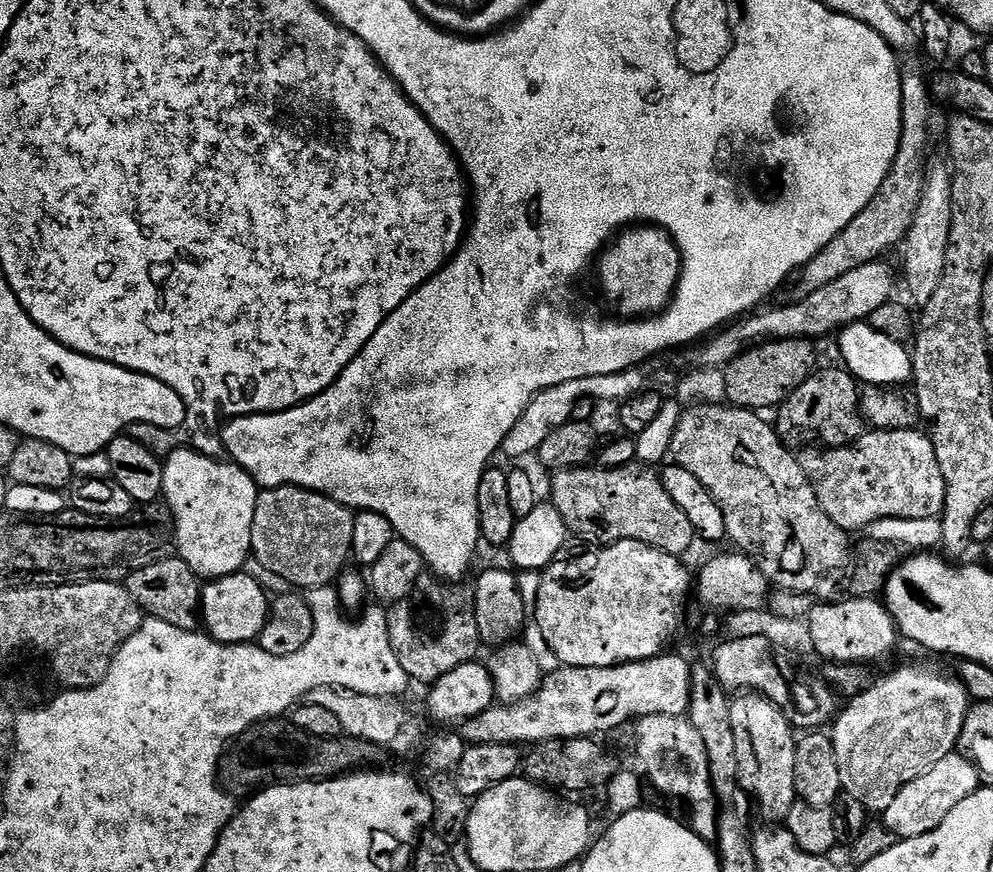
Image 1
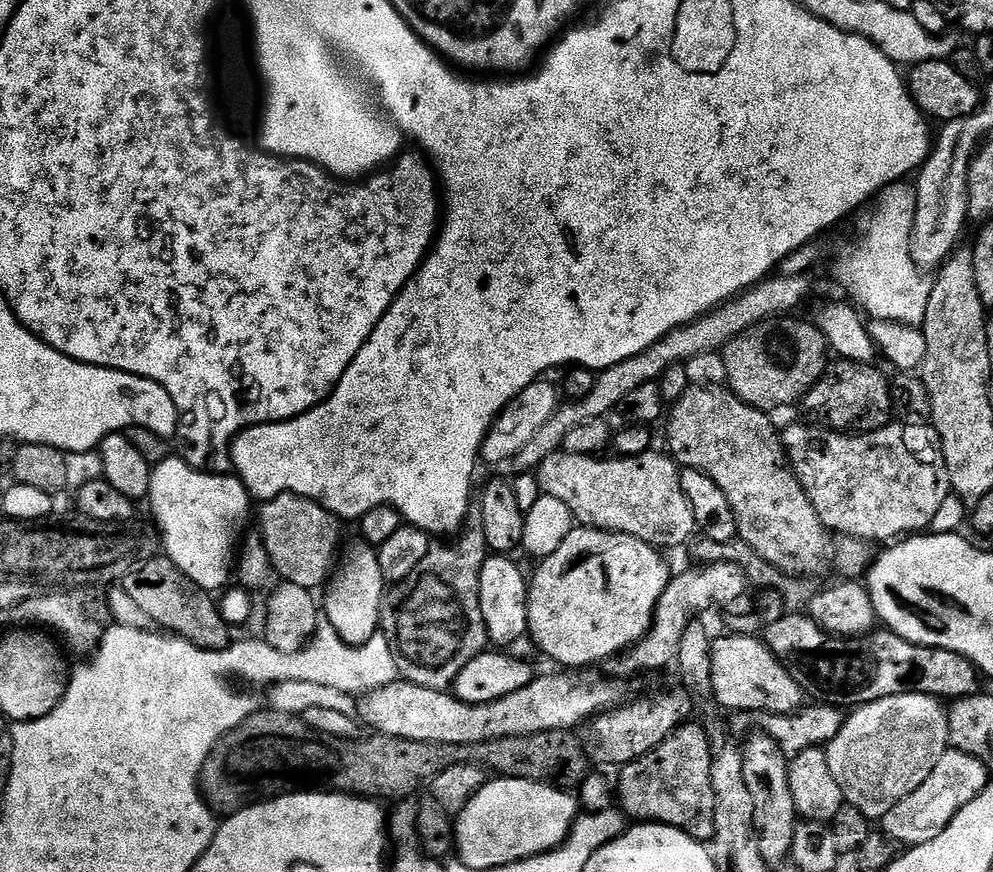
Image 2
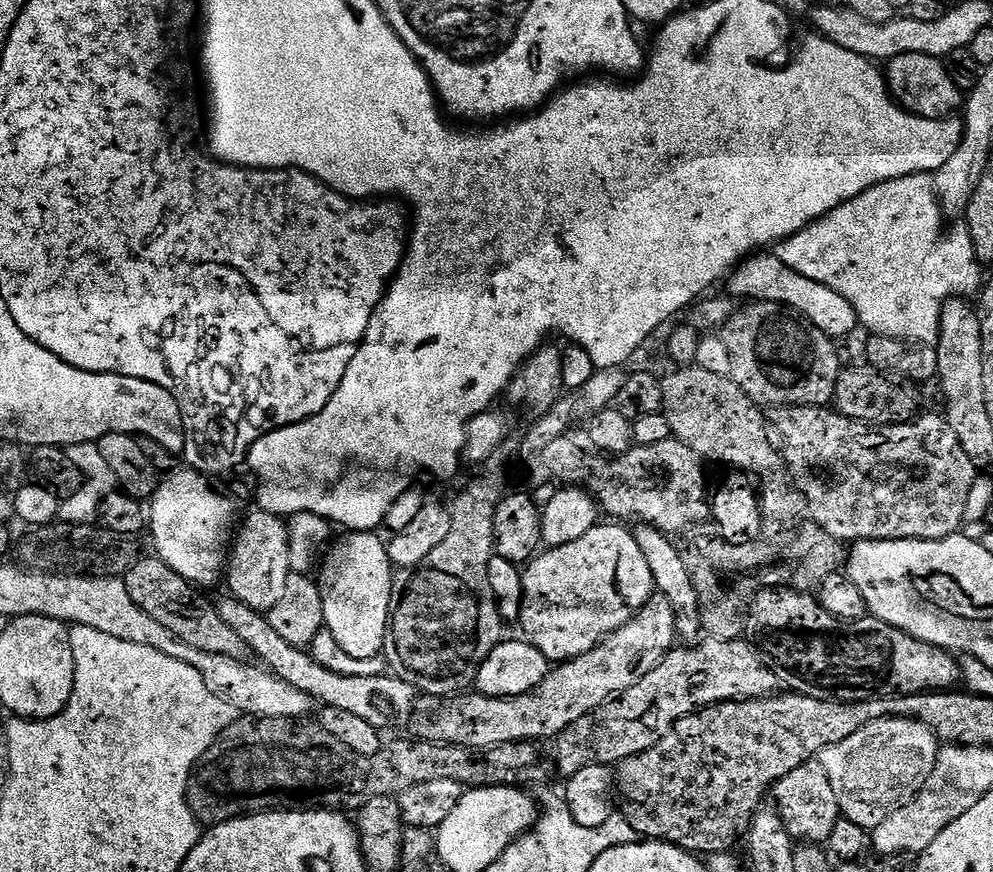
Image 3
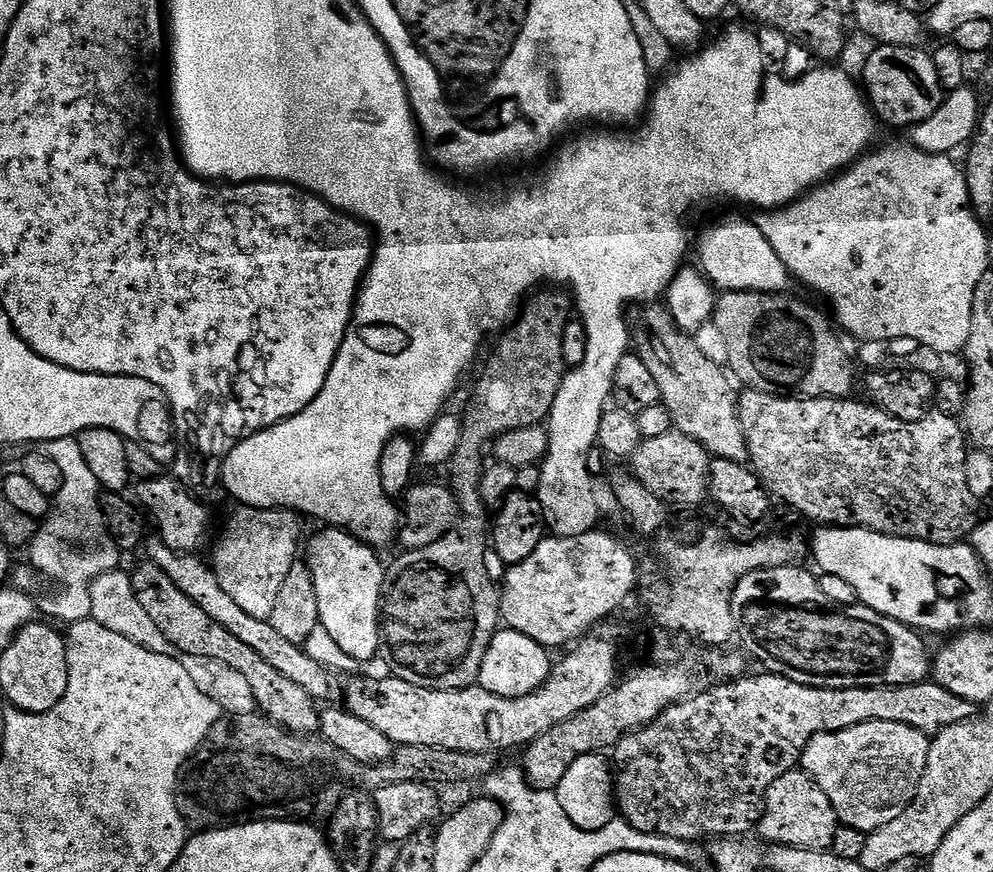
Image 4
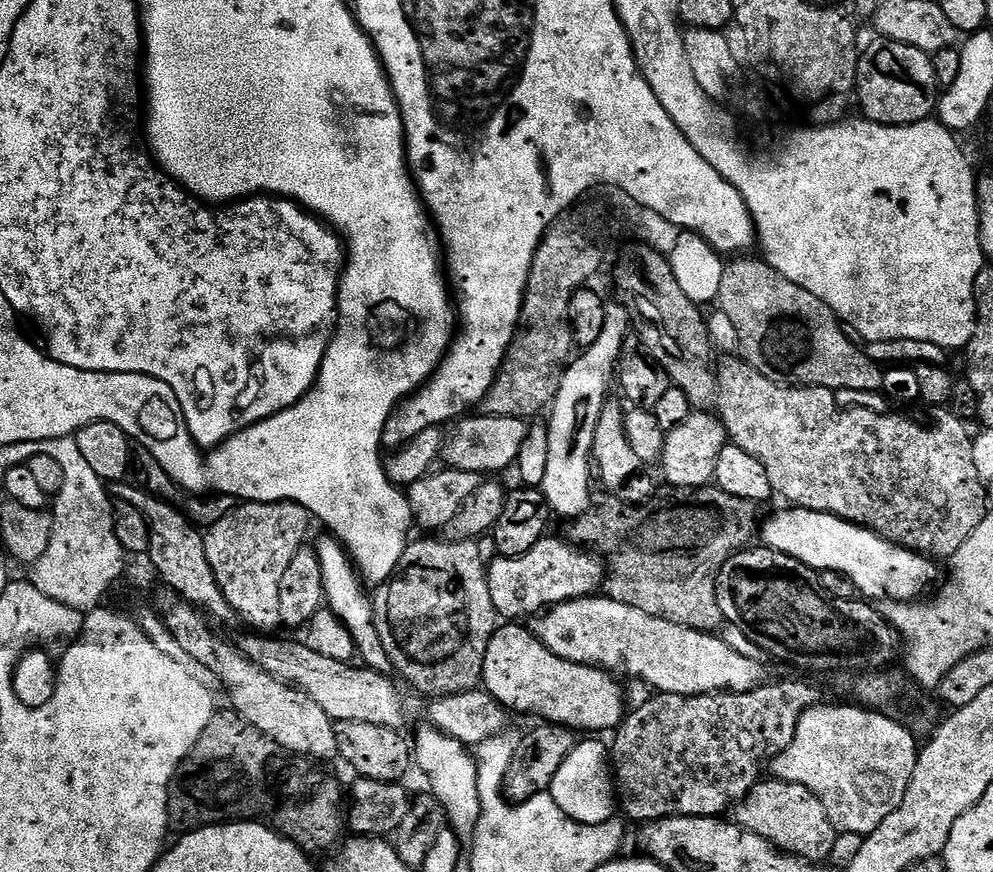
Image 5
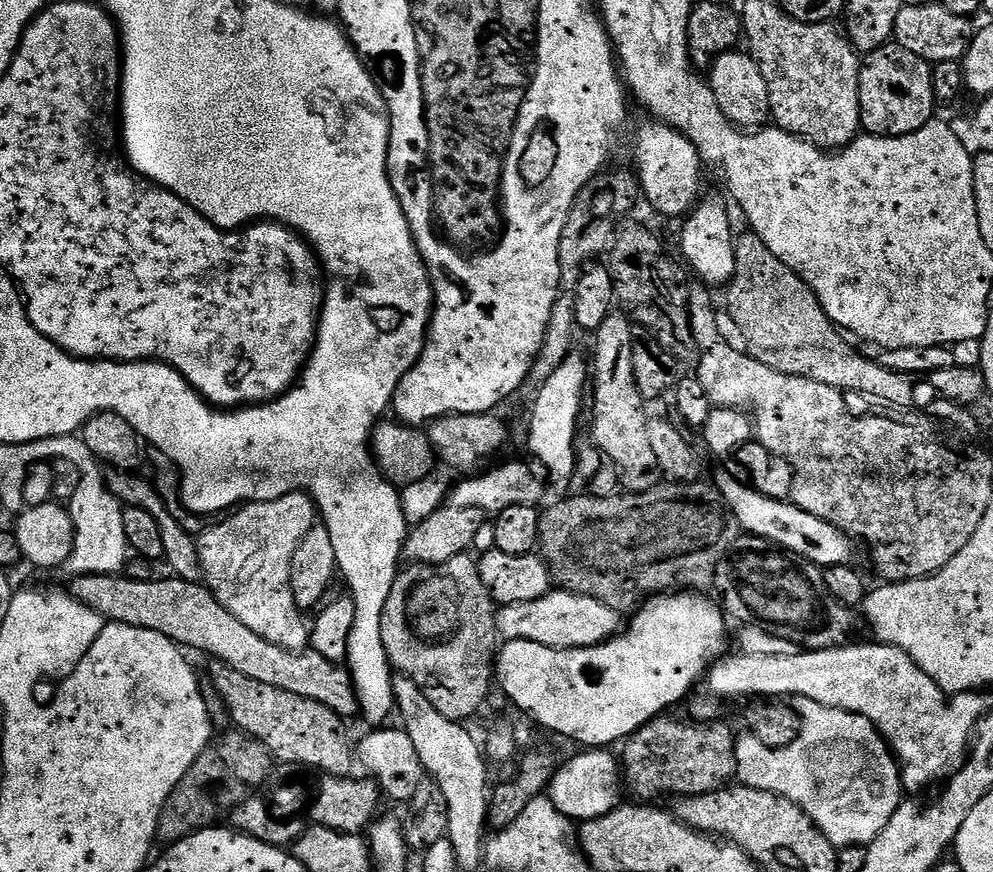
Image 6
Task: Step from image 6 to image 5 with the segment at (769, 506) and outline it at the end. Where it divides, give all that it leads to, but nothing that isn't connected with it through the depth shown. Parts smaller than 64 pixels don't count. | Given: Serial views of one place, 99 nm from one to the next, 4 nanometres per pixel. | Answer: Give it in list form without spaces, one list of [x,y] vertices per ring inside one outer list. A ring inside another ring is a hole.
[[[793,507],[788,511],[792,512],[780,512],[777,516],[770,517],[765,524],[763,521],[763,543],[767,547],[778,550],[782,554],[816,569],[819,573],[841,572],[842,575],[850,578],[850,582],[854,582],[857,593],[869,601],[916,602],[923,597],[920,595],[927,590],[928,584],[932,584],[936,580],[938,564],[935,559],[919,552],[911,552],[909,548],[901,548],[900,545],[893,544],[891,540],[883,540],[863,524],[851,524],[849,520],[843,520],[825,512],[811,512],[805,508]]]

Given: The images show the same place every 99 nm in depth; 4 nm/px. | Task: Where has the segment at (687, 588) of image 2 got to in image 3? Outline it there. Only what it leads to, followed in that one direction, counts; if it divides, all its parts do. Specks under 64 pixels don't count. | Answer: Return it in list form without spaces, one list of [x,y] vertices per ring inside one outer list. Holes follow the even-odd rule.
[[[654,594],[640,607],[639,612],[630,618],[630,622],[610,633],[602,643],[594,646],[594,650],[586,650],[586,654],[578,658],[557,663],[544,675],[543,682],[526,694],[484,696],[481,692],[472,690],[467,694],[453,694],[432,702],[428,712],[422,713],[420,721],[416,724],[415,739],[429,740],[432,744],[457,744],[463,748],[493,748],[506,742],[544,742],[547,741],[547,736],[555,738],[562,730],[566,730],[566,726],[578,722],[578,718],[590,714],[607,700],[630,690],[630,686],[638,686],[638,682],[642,682],[642,678],[646,678],[646,674],[650,674],[650,670],[654,670],[654,666],[658,666],[662,658],[666,658],[666,654],[672,651],[677,640],[674,610],[670,607],[670,601],[665,596]]]

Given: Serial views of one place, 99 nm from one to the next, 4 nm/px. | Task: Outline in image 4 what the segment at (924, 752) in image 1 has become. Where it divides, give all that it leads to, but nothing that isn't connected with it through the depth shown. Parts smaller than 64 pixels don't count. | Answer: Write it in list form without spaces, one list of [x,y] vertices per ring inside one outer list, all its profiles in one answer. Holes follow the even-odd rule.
[[[866,722],[842,732],[823,732],[815,736],[804,751],[802,768],[818,782],[818,786],[822,786],[822,790],[826,790],[837,821],[843,827],[870,833],[894,822],[898,814],[915,802],[922,774],[926,774],[929,754],[930,738],[926,733],[902,726],[902,722]]]

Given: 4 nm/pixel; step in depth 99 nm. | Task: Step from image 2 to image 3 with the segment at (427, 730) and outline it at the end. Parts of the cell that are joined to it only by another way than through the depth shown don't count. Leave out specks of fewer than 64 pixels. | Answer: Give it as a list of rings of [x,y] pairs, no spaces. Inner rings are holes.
[[[224,594],[221,600],[217,599],[215,606],[222,622],[226,622],[226,626],[230,626],[230,630],[234,630],[234,634],[238,634],[238,638],[242,638],[242,642],[246,642],[246,646],[250,646],[253,657],[267,671],[282,678],[282,682],[290,682],[290,686],[297,687],[304,694],[310,694],[313,701],[319,702],[321,705],[346,710],[358,718],[366,718],[366,722],[370,722],[370,726],[383,729],[385,727],[384,712],[380,707],[389,708],[392,712],[408,712],[416,704],[416,699],[418,699],[416,688],[410,686],[410,682],[399,680],[397,676],[391,674],[347,676],[326,670],[326,666],[322,666],[314,659],[311,651],[295,648],[290,646],[290,642],[285,642],[275,632],[274,626],[270,626],[265,613],[256,612],[231,594]]]

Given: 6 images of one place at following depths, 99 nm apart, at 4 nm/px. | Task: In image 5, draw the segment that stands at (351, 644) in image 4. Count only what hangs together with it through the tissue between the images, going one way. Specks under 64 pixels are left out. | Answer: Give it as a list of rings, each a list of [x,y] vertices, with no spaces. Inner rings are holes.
[[[324,534],[319,542],[315,543],[315,550],[319,556],[319,565],[322,566],[324,593],[327,605],[337,619],[340,619],[350,630],[355,640],[357,655],[367,667],[372,668],[384,676],[393,675],[395,668],[386,654],[386,648],[378,635],[375,622],[375,605],[370,596],[366,596],[365,585],[357,570],[351,555],[343,543],[330,534]]]

